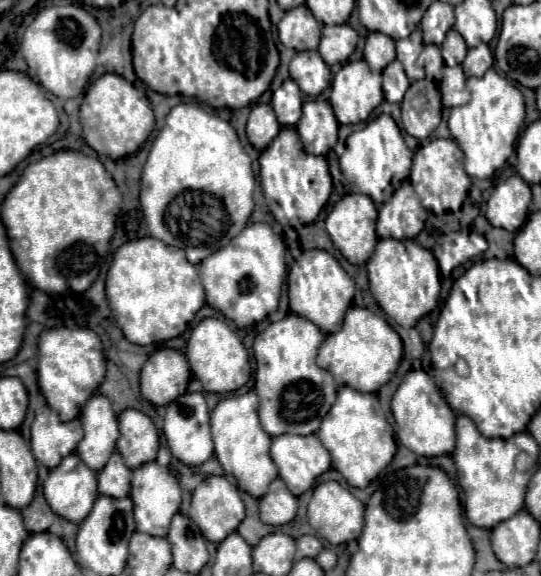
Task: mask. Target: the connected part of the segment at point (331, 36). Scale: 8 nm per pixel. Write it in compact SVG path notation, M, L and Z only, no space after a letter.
M349 24L323 26L323 38L321 38L317 50L329 66L345 64L347 58L353 54L357 40L359 40L359 36Z

